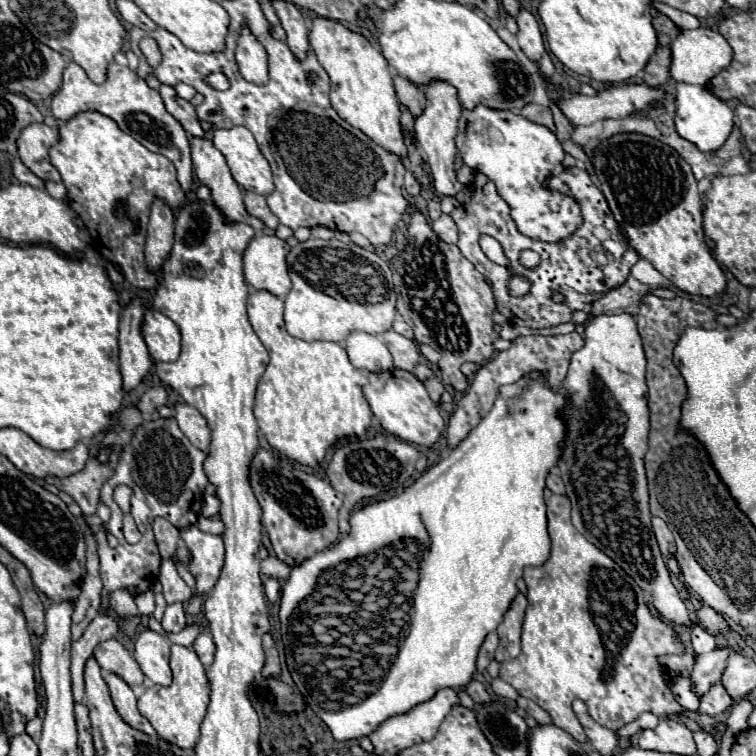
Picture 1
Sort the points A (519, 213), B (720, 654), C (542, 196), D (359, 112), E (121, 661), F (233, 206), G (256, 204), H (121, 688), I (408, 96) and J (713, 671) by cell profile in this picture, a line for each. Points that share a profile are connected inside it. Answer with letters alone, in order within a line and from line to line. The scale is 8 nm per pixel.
A C
B J
D
E
F
G
H
I

